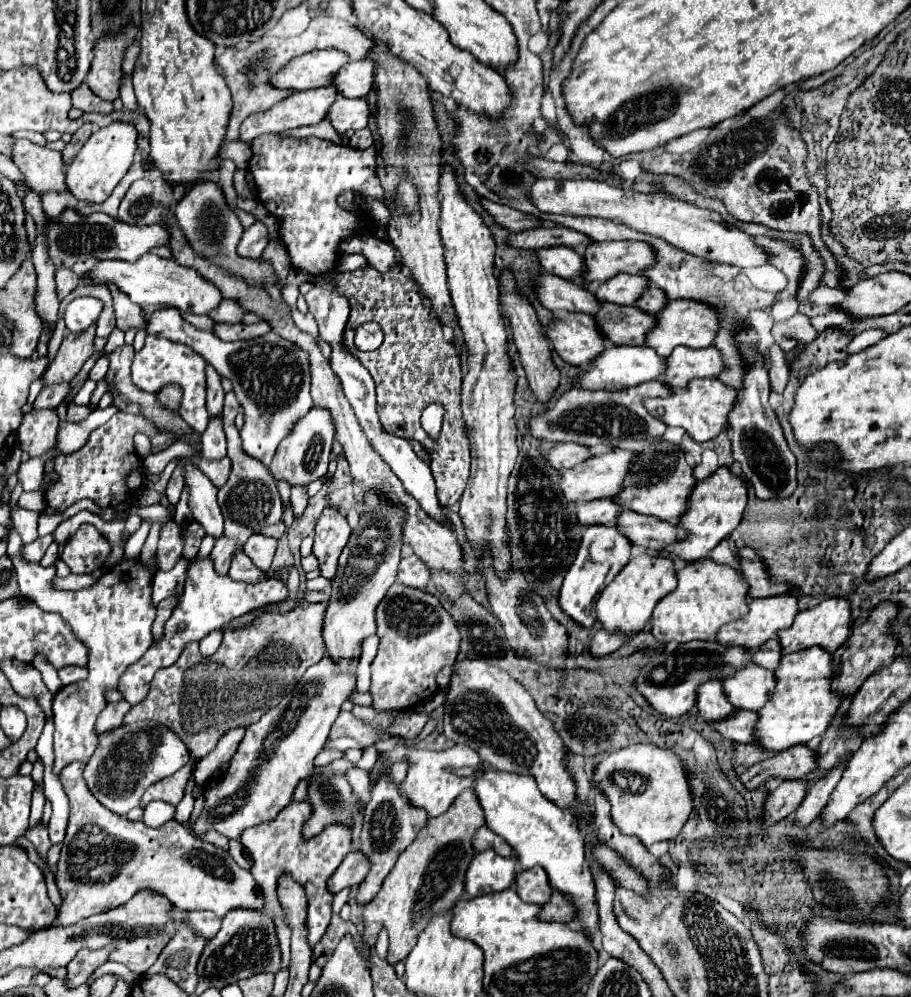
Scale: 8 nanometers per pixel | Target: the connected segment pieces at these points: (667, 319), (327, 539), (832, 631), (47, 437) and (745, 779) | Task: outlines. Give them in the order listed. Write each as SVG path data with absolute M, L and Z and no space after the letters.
M670 301L658 315L656 325L646 333L646 347L652 347L660 357L668 357L674 347L684 345L690 349L704 349L712 345L712 337L718 331L718 317L708 305L696 305L694 301Z
M326 507L318 525L316 525L316 537L312 553L316 555L320 563L320 575L326 579L332 579L338 567L338 557L348 543L350 527L344 515L340 515L334 507Z
M840 597L822 601L816 607L798 613L794 623L788 629L782 629L780 635L778 635L778 643L780 643L782 653L788 655L792 651L808 649L808 647L814 647L814 645L834 653L838 649L838 645L848 639L848 633L852 629L852 625L848 625L848 617L850 617L850 605L848 605L848 601L840 601Z
M32 409L24 415L18 427L18 447L30 455L40 457L42 451L54 447L58 429L58 415L52 409Z
M794 745L788 751L772 755L770 759L746 769L738 771L738 779L746 789L758 789L768 779L794 781L802 779L816 767L816 755L806 745Z

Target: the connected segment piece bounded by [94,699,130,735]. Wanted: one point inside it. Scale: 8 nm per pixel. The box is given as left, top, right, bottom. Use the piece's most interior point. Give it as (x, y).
(111, 717)

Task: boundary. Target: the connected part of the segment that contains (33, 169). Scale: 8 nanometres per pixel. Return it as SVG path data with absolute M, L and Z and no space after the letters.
M18 139L12 145L12 161L18 165L18 169L22 169L32 189L40 189L40 193L66 191L64 161L60 151L38 147L28 139Z

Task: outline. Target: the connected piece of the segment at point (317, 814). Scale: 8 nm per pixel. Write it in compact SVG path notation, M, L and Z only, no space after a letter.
M312 771L308 777L308 803L312 815L302 825L304 839L316 837L334 823L354 825L354 807L358 809L358 797L346 779L346 773Z

